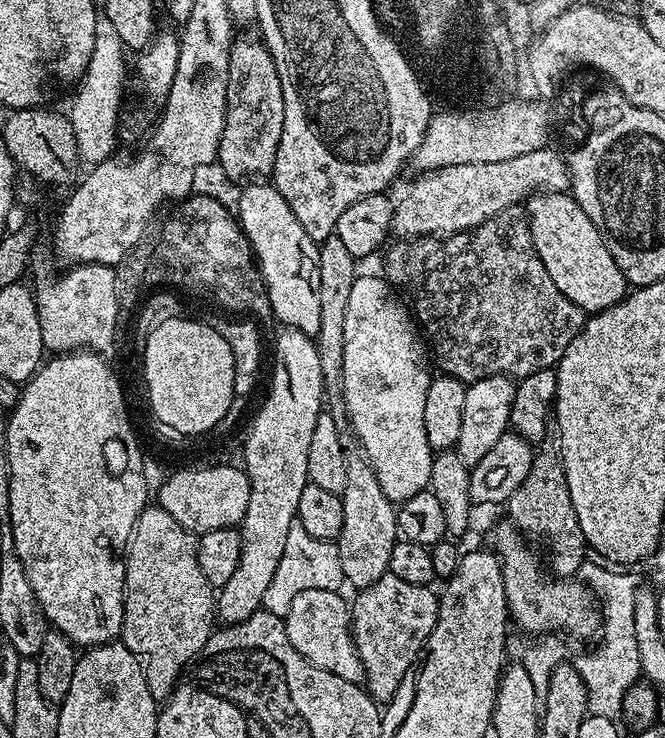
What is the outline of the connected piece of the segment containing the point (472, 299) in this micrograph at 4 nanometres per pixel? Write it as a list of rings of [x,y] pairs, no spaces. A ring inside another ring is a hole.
[[[513,206],[502,210],[498,214],[486,218],[486,222],[469,228],[466,232],[454,232],[445,235],[443,238],[433,234],[394,244],[383,253],[383,256],[385,255],[383,275],[410,305],[410,311],[421,333],[426,337],[426,344],[434,357],[434,364],[440,367],[439,371],[445,376],[453,376],[455,380],[462,381],[466,386],[491,376],[521,378],[534,374],[535,371],[546,370],[547,368],[555,369],[562,358],[562,354],[566,354],[566,346],[570,346],[570,342],[574,342],[574,338],[582,330],[586,314],[577,304],[570,302],[570,298],[566,298],[566,294],[562,294],[562,290],[558,290],[558,286],[554,286],[554,278],[550,278],[546,266],[542,266],[542,258],[538,258],[538,250],[534,250],[534,242],[528,225],[528,214],[523,207]]]

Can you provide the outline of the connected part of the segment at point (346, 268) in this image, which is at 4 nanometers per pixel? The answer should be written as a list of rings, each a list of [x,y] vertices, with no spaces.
[[[336,235],[326,238],[319,245],[320,253],[318,254],[318,295],[320,295],[320,317],[318,321],[318,334],[314,337],[316,341],[316,349],[318,350],[318,366],[322,366],[322,382],[324,383],[324,395],[326,397],[326,408],[327,411],[334,418],[334,426],[338,428],[338,434],[340,435],[340,441],[344,447],[344,457],[346,458],[346,490],[340,493],[340,501],[342,502],[342,534],[335,540],[336,549],[338,550],[338,558],[342,558],[342,574],[344,575],[345,581],[350,585],[353,584],[353,589],[359,590],[362,588],[368,588],[374,582],[378,582],[378,578],[382,578],[388,572],[390,566],[390,550],[394,550],[396,541],[398,539],[398,529],[396,526],[396,510],[397,505],[393,504],[390,498],[386,498],[386,493],[382,491],[382,486],[378,483],[378,478],[374,474],[374,470],[370,466],[370,462],[364,457],[363,451],[357,447],[358,441],[356,436],[350,431],[350,425],[348,422],[348,413],[344,411],[344,392],[342,391],[342,358],[344,357],[344,347],[346,346],[346,306],[350,303],[350,286],[354,286],[356,277],[358,275],[358,262],[350,254],[350,250],[346,250],[346,246],[342,246],[342,242]]]

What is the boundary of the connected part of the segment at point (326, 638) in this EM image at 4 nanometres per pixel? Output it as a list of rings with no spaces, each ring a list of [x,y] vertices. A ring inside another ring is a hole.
[[[302,590],[294,602],[290,602],[288,615],[283,617],[284,629],[290,638],[290,646],[302,654],[314,666],[338,674],[350,682],[360,684],[364,679],[364,667],[356,653],[356,644],[352,640],[352,614],[349,601],[340,597],[339,591]]]

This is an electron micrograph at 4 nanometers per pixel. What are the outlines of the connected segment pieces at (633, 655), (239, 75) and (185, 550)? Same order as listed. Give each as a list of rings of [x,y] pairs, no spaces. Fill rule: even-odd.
[[[584,563],[578,576],[592,591],[602,609],[604,641],[593,652],[586,653],[580,661],[575,661],[574,667],[588,691],[589,713],[593,716],[616,718],[621,715],[625,693],[642,676],[638,638],[634,638],[634,598],[638,591],[638,583],[636,584],[636,576],[632,573],[635,571],[613,570],[603,563],[600,564]]]
[[[256,34],[241,40],[240,37],[233,39],[226,86],[226,122],[222,126],[220,149],[216,155],[221,170],[239,182],[271,177],[283,121],[282,82],[270,50]]]
[[[149,506],[142,510],[138,522],[128,540],[128,551],[124,554],[124,630],[122,642],[138,658],[146,686],[157,702],[167,700],[176,689],[176,683],[185,668],[206,646],[214,631],[216,616],[216,596],[212,583],[202,574],[196,553],[198,540],[193,533],[177,522],[172,515],[159,506]]]

